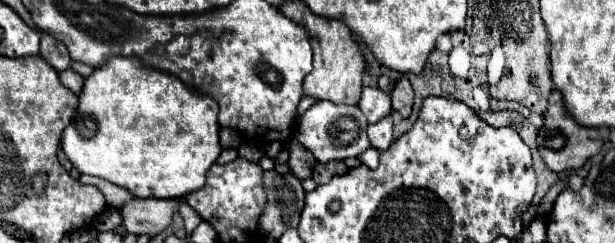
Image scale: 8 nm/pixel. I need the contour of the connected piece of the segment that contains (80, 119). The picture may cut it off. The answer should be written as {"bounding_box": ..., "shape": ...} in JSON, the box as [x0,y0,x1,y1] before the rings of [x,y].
{"bounding_box":[61,56,221,198],"shape":[[[115,56],[85,80],[77,112],[65,128],[61,144],[79,174],[105,178],[137,198],[181,198],[203,186],[205,172],[221,154],[217,114],[219,106],[211,96],[195,92],[173,74],[143,70],[137,57]]]}

